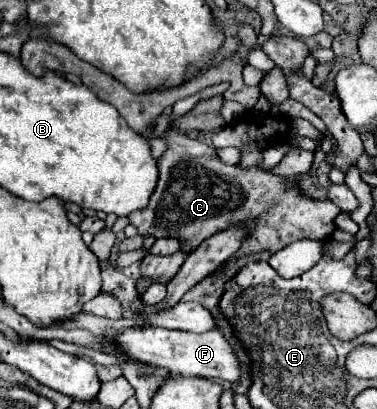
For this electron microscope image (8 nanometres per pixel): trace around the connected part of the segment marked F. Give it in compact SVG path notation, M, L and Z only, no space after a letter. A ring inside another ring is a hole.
M147 326L147 328L125 330L123 334L115 336L113 340L131 358L145 362L145 364L169 368L169 372L173 376L177 376L177 374L181 374L181 376L203 376L203 378L223 380L223 382L229 382L229 384L233 384L241 378L241 362L235 354L235 348L229 344L229 340L219 330L205 332L205 334L193 334L193 332Z

